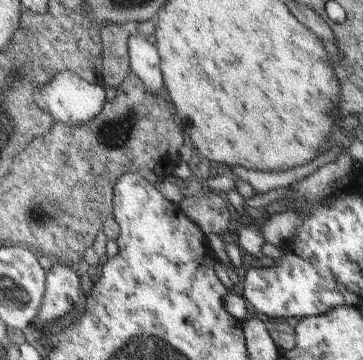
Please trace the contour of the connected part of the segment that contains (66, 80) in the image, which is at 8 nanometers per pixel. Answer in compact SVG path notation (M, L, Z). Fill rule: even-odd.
M66 70L56 76L53 82L42 86L42 90L36 94L36 102L40 103L42 110L46 110L50 116L54 116L54 121L60 124L70 124L70 126L84 126L92 120L96 120L106 108L106 88L103 84L92 84L81 78L76 72Z

